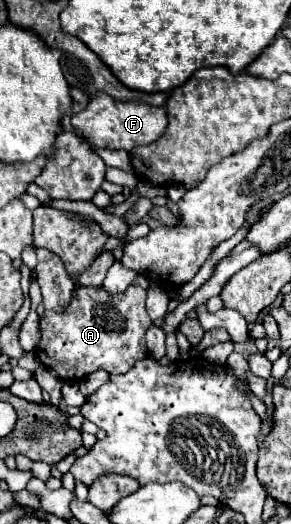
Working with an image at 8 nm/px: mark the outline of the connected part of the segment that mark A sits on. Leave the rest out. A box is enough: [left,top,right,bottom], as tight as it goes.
[36,285,152,381]

